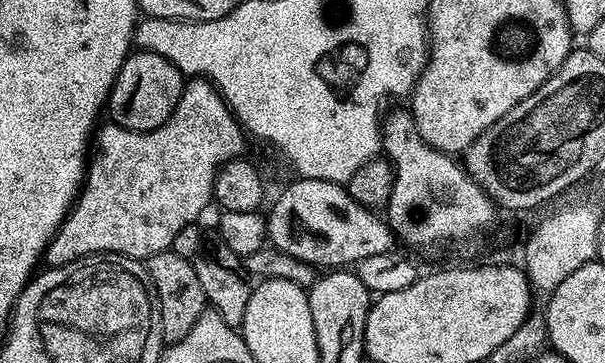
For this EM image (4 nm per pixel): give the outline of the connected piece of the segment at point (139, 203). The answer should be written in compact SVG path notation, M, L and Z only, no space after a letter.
M201 77L191 78L183 86L180 101L164 125L151 131L129 131L113 121L107 124L107 127L99 126L93 136L92 154L78 198L53 239L47 242L44 256L47 268L63 267L78 259L98 257L103 253L145 261L156 253L171 250L176 233L189 223L198 223L202 210L211 206L218 170L228 161L239 158L248 144L246 132L230 112L221 93L213 83Z

